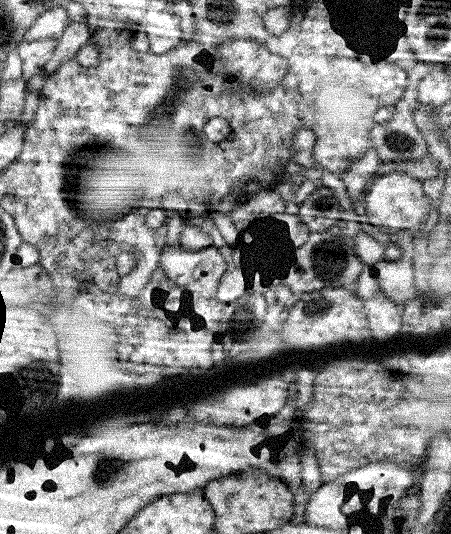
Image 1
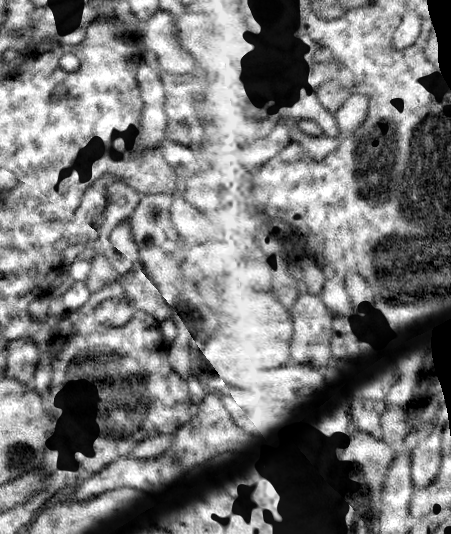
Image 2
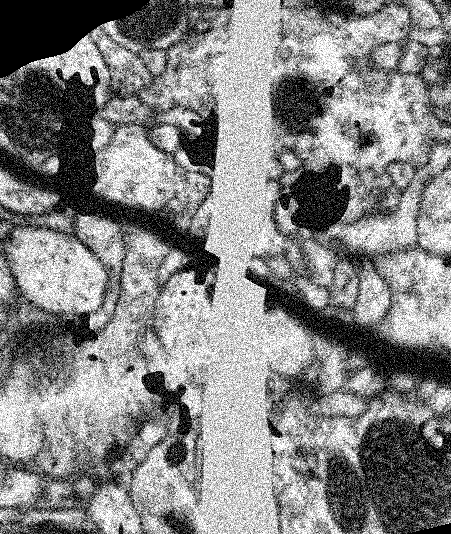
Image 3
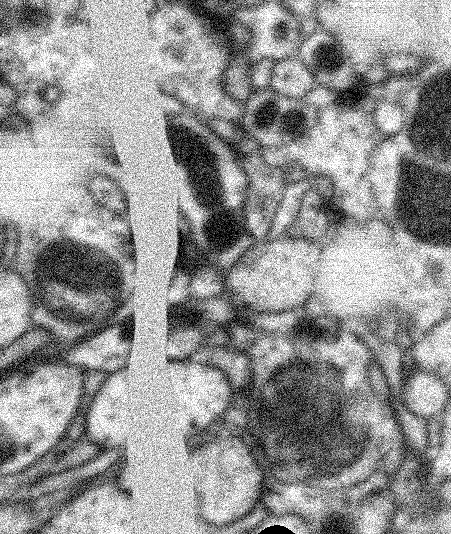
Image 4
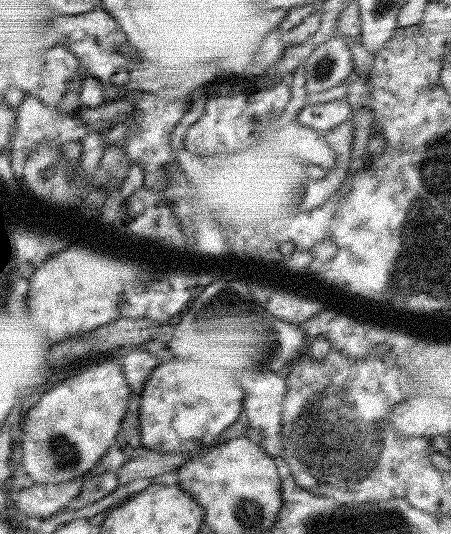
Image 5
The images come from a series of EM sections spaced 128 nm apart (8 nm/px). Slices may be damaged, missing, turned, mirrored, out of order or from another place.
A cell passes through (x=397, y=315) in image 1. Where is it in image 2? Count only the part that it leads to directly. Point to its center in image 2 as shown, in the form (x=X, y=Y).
(x=312, y=322)

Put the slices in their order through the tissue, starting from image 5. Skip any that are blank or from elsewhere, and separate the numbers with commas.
5, 4, 2, 3, 1

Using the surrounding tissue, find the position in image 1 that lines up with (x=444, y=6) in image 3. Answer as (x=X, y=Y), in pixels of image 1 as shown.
(x=61, y=8)

